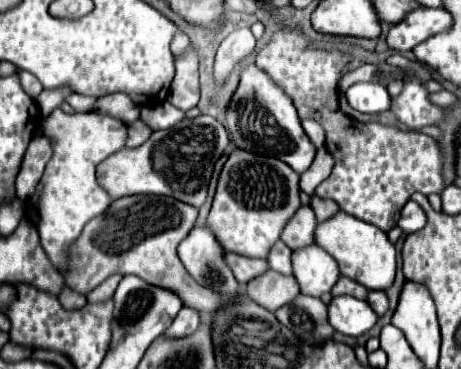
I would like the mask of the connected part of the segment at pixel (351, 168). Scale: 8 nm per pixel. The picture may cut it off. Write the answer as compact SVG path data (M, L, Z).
M281 29L257 53L255 63L287 95L291 95L301 119L315 119L327 133L327 151L335 157L335 169L315 189L319 197L333 199L341 211L387 233L397 225L403 205L415 191L423 195L443 191L441 155L433 137L403 133L395 127L385 127L379 123L357 125L339 109L337 81L343 65L349 63L347 55L339 51L327 53L309 49L309 41L299 31Z

